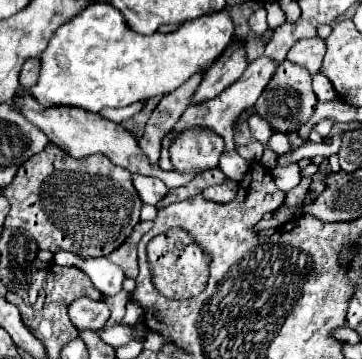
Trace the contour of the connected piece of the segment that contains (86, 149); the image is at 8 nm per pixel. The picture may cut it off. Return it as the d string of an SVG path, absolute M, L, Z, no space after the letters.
M23 95L21 99L17 99L17 111L23 113L33 125L37 125L49 137L51 143L61 147L71 157L83 159L83 157L89 157L93 153L103 153L113 163L117 163L119 167L125 167L131 173L143 173L143 175L153 175L153 177L161 179L169 189L181 187L181 185L185 185L187 181L191 181L195 177L195 175L183 175L179 171L167 173L167 171L159 169L157 165L151 165L147 161L145 153L141 151L141 147L137 145L133 133L123 129L119 123L103 119L99 113L83 111L79 107L41 107L37 103L37 99L29 99L29 95Z

